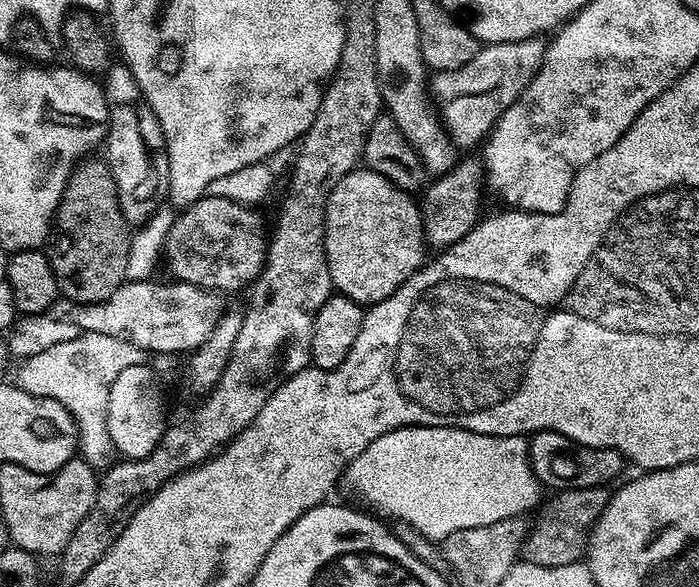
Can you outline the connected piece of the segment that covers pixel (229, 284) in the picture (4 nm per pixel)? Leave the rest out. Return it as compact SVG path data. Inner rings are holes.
M207 194L175 217L165 238L163 259L181 284L211 288L229 294L235 288L251 285L264 269L268 240L264 220L255 207Z

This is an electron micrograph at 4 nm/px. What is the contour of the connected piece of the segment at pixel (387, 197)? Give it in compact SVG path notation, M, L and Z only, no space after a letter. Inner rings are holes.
M353 168L330 194L326 202L326 222L324 223L324 245L326 262L330 266L333 289L339 295L348 296L362 306L371 306L390 298L425 263L424 218L422 208L409 193L395 188L382 174L368 168Z

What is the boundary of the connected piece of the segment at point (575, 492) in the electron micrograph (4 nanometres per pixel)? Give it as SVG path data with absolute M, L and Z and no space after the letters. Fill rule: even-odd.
M604 486L589 488L566 488L555 493L556 496L540 512L536 521L531 521L528 534L524 538L522 556L534 566L570 566L585 559L588 539L592 527L598 522L602 510L608 505L609 489Z

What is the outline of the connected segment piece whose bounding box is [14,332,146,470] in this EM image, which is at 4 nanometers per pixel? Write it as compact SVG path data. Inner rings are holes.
M87 332L85 336L79 336L70 342L58 342L58 346L42 350L42 354L27 357L21 363L24 365L14 380L22 390L30 394L54 398L54 402L62 402L62 406L66 406L68 413L79 425L79 455L93 468L100 470L111 465L114 460L110 432L104 423L107 418L107 402L110 401L110 388L122 370L128 366L145 363L145 360L144 349L134 346L130 340ZM87 420L98 420L98 424L84 424Z

